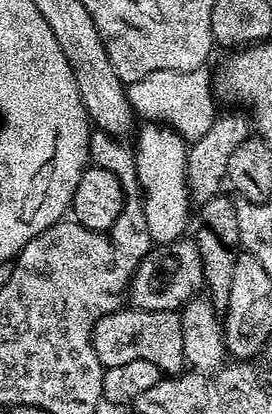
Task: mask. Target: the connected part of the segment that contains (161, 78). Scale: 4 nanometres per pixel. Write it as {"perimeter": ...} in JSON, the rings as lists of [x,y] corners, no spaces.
{"perimeter":[[[202,68],[151,72],[151,76],[143,76],[143,80],[128,83],[125,91],[134,115],[138,119],[145,118],[141,120],[149,124],[168,126],[180,138],[184,138],[186,143],[198,142],[207,128],[211,128],[219,113],[213,92],[213,79],[210,71],[207,71],[208,69]]]}

